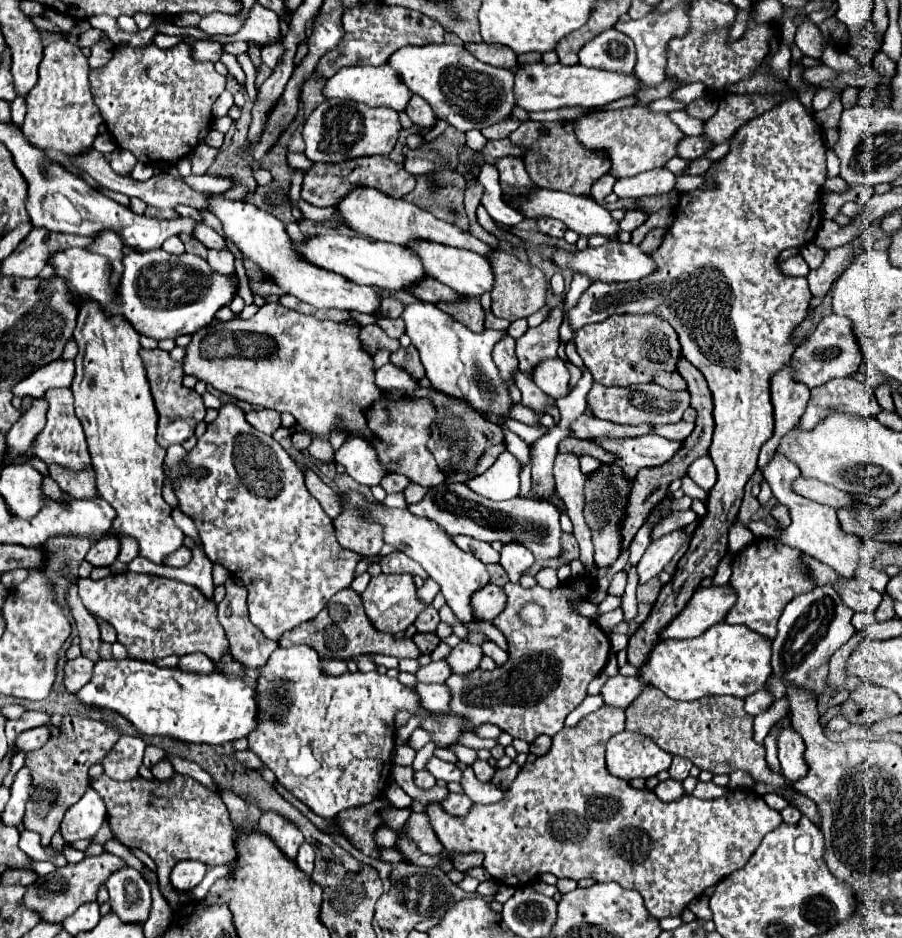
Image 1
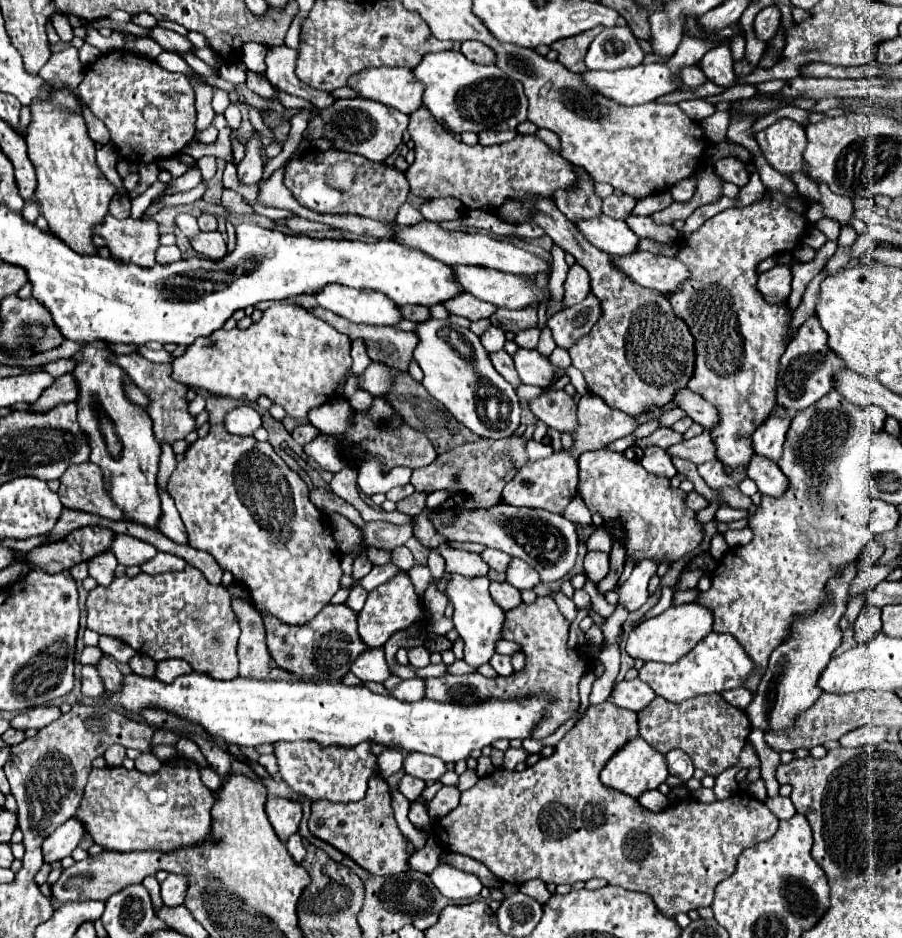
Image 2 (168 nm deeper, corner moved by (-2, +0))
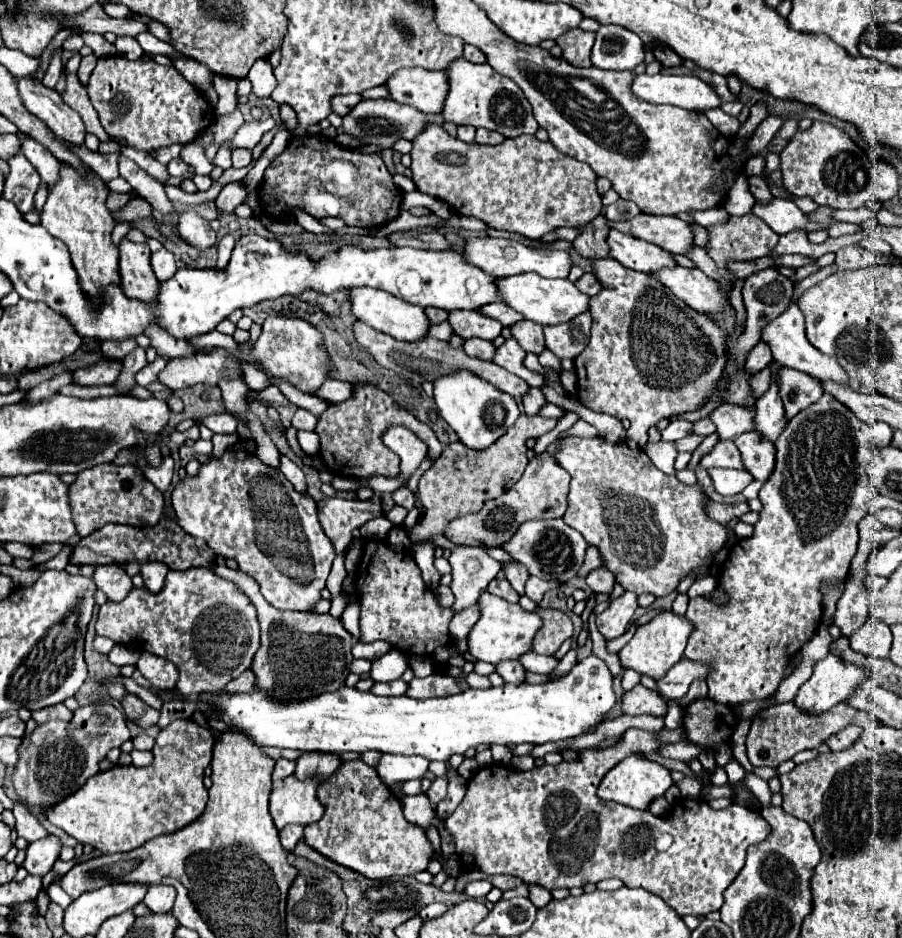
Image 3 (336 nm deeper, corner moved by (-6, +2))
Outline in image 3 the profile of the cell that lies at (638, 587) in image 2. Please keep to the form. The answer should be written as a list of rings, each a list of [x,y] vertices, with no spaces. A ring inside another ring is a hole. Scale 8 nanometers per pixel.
[[[624,593],[616,601],[612,601],[604,613],[596,615],[596,627],[598,627],[600,635],[606,641],[624,635],[624,631],[628,629],[628,623],[632,621],[636,607],[638,607],[636,593]]]

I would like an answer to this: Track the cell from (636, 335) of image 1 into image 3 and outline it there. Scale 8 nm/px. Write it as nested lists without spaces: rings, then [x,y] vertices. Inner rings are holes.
[[[610,257],[606,261],[592,263],[604,289],[592,299],[590,343],[578,355],[578,359],[574,359],[578,377],[576,399],[598,413],[606,413],[616,419],[628,419],[632,423],[626,437],[628,445],[642,449],[648,443],[648,427],[656,425],[664,417],[668,419],[686,411],[698,411],[710,399],[728,359],[728,333],[704,313],[698,313],[684,301],[678,301],[678,297],[674,297],[670,289],[656,281],[656,277],[634,273]]]

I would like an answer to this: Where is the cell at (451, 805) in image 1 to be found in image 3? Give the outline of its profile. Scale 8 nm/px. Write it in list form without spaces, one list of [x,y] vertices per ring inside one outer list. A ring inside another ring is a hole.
[[[436,777],[434,781],[432,781],[432,785],[430,785],[430,789],[426,791],[426,797],[430,799],[430,803],[432,805],[436,805],[436,803],[440,803],[444,797],[446,797],[446,779],[444,777]]]

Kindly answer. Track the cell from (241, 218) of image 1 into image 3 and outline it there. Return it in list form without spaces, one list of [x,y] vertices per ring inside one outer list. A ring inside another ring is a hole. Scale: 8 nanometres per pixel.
[[[366,287],[352,289],[352,311],[360,321],[368,323],[370,327],[374,327],[374,329],[398,339],[398,341],[416,343],[416,341],[422,341],[422,339],[428,337],[430,319],[424,313],[424,309],[418,307],[418,305],[408,305],[406,301],[402,301],[402,299],[398,299],[398,297],[394,297],[386,291],[366,289]]]

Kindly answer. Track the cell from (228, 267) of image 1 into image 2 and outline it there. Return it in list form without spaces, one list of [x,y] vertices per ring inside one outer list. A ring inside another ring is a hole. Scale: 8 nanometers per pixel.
[[[220,231],[204,233],[204,235],[198,235],[198,237],[190,239],[190,241],[192,241],[192,247],[194,247],[200,255],[204,255],[204,257],[208,257],[208,259],[220,261],[220,259],[224,259],[224,257],[228,255],[226,241],[224,241],[224,237],[222,237]]]

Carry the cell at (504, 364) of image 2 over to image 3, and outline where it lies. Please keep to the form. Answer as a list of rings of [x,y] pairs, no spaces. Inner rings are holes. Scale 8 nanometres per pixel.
[[[478,337],[468,339],[468,341],[464,343],[464,351],[466,351],[468,355],[480,357],[480,359],[492,359],[494,349],[496,349],[496,347],[494,347],[490,341],[482,341],[482,339],[478,339]]]

